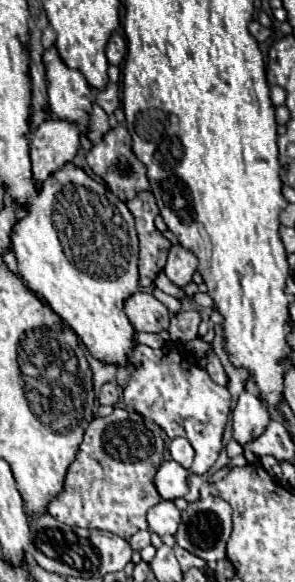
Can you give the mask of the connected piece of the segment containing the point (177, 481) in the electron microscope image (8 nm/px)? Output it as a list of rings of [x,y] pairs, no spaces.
[[[168,460],[162,462],[156,478],[154,478],[156,490],[164,500],[176,500],[180,496],[188,494],[188,470],[182,468],[178,462]]]

